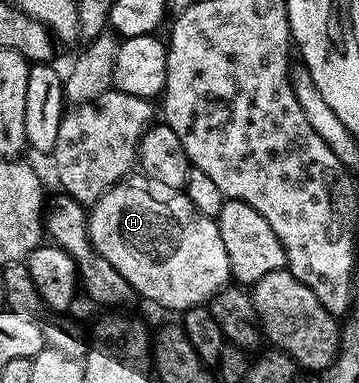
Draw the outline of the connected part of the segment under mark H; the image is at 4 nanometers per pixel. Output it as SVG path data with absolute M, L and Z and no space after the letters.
M146 176L138 177L109 188L90 207L87 235L93 248L105 256L105 260L109 260L109 264L113 264L121 276L125 276L140 299L148 298L167 310L178 312L210 303L212 296L232 281L229 256L225 256L225 244L221 240L218 221L197 212L183 190L157 184L157 180Z

